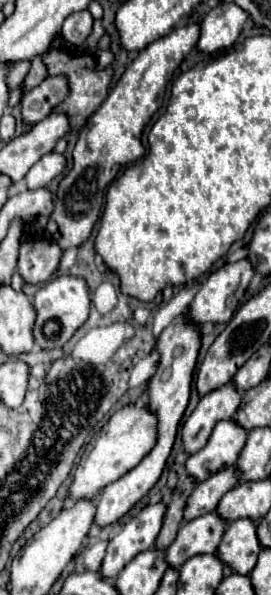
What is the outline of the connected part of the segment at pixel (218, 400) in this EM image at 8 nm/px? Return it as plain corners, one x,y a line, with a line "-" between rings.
232,384
224,386
224,390
216,390
216,394
208,394
208,398
200,398
196,410
182,426
184,452
196,454
204,448
216,422
230,420
236,406
240,406
240,394
232,388

